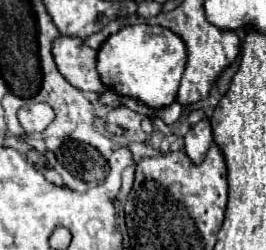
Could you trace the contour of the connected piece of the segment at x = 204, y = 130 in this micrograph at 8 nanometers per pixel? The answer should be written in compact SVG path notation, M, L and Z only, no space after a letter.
M208 118L194 124L190 132L184 136L184 152L194 164L200 164L204 160L210 144L212 144L212 128Z

